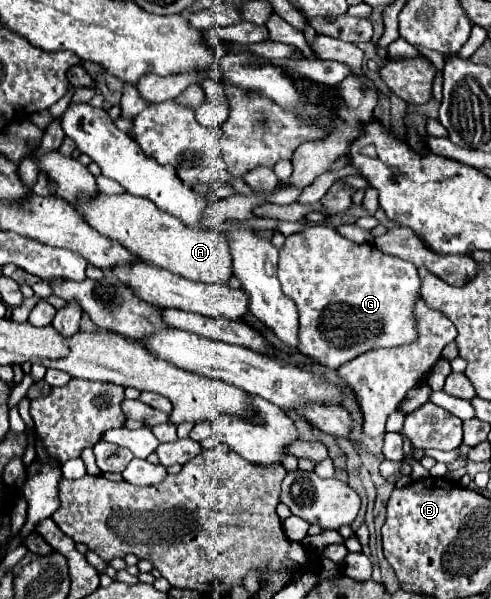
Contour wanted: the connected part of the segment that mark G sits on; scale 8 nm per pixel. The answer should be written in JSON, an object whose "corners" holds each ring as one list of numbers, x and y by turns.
{"corners":[[309,224,303,232,291,234,279,250,279,282,283,292,295,300,299,310,299,352,313,356,321,366,337,370,341,364,377,348,399,348,419,338,413,308,421,298,417,266,397,256,383,254,373,244,355,244,335,228]]}

